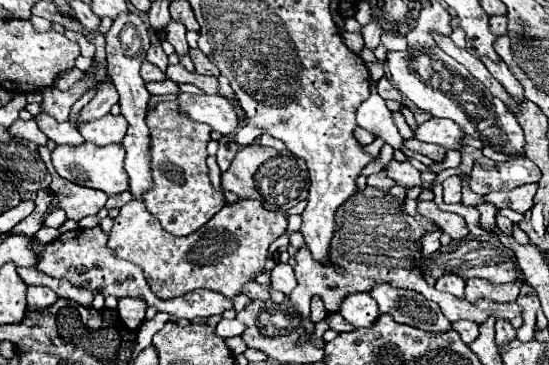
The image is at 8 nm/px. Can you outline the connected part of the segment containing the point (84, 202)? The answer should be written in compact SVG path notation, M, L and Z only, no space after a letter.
M38 147L38 153L40 153L42 161L46 163L48 171L52 173L50 191L56 195L60 209L66 211L68 219L80 221L88 215L96 215L106 205L106 199L108 199L106 193L90 189L90 187L76 185L72 181L66 181L64 177L56 175L56 169L52 167L52 161L50 161L50 149L48 147Z

